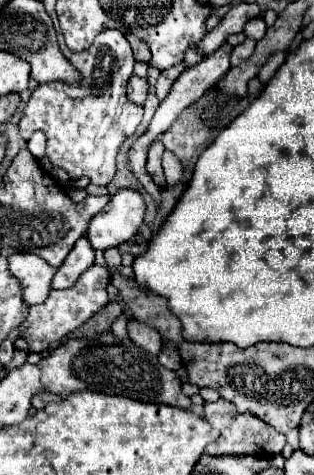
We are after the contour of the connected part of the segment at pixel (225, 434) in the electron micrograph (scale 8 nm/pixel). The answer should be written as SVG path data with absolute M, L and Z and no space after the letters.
M215 401L215 403L205 403L205 419L219 429L219 437L215 445L207 445L205 453L209 455L261 455L261 457L273 457L281 453L285 445L285 435L275 431L271 425L265 421L253 417L253 415L239 415L235 411L235 405L229 401Z

